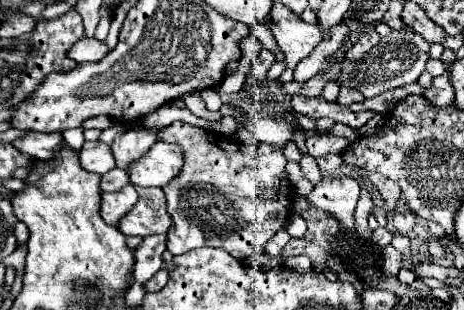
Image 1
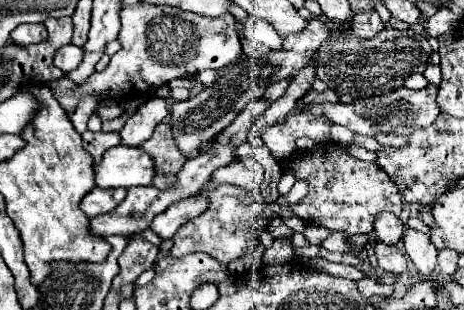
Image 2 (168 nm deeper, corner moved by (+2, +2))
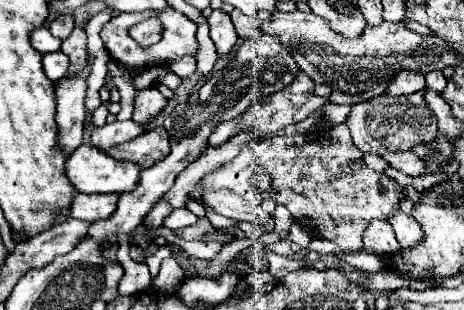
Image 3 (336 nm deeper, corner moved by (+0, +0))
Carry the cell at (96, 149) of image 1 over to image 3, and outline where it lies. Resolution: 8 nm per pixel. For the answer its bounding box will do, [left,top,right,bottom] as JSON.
[89,119,145,149]

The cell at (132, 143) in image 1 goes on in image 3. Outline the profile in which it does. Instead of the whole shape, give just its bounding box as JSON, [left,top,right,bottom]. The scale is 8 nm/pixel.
[133,89,167,125]

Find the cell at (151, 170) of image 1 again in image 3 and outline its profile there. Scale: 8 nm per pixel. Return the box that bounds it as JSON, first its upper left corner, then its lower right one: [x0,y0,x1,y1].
[65,143,141,193]

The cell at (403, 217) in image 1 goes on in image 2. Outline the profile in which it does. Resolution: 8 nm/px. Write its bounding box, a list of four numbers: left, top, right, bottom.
[375,213,403,245]

